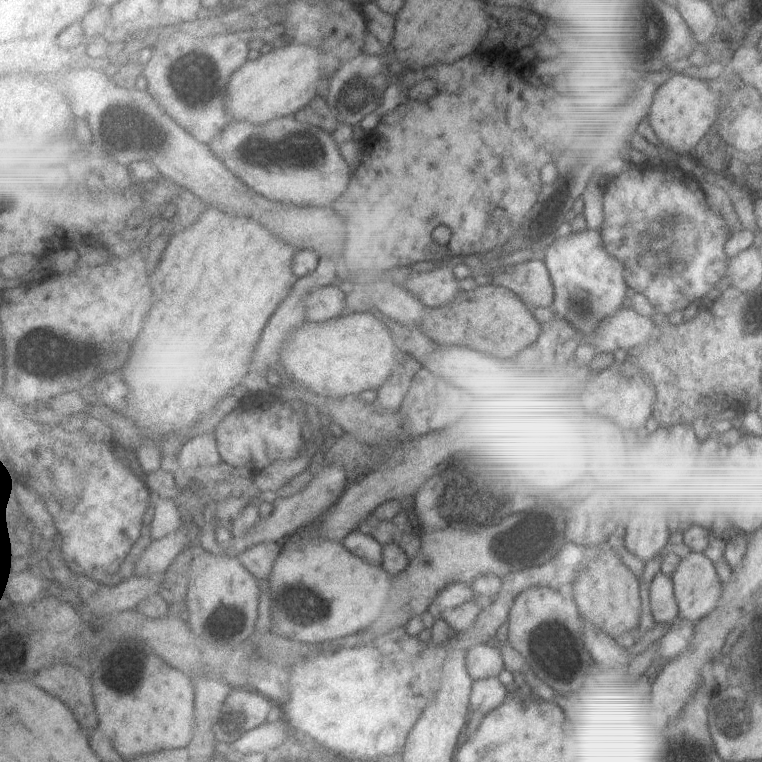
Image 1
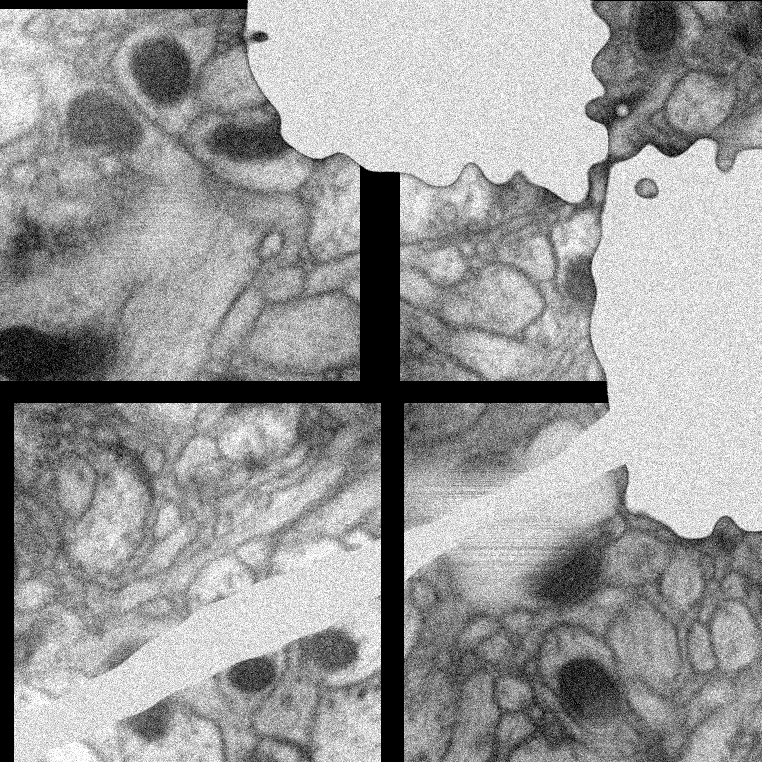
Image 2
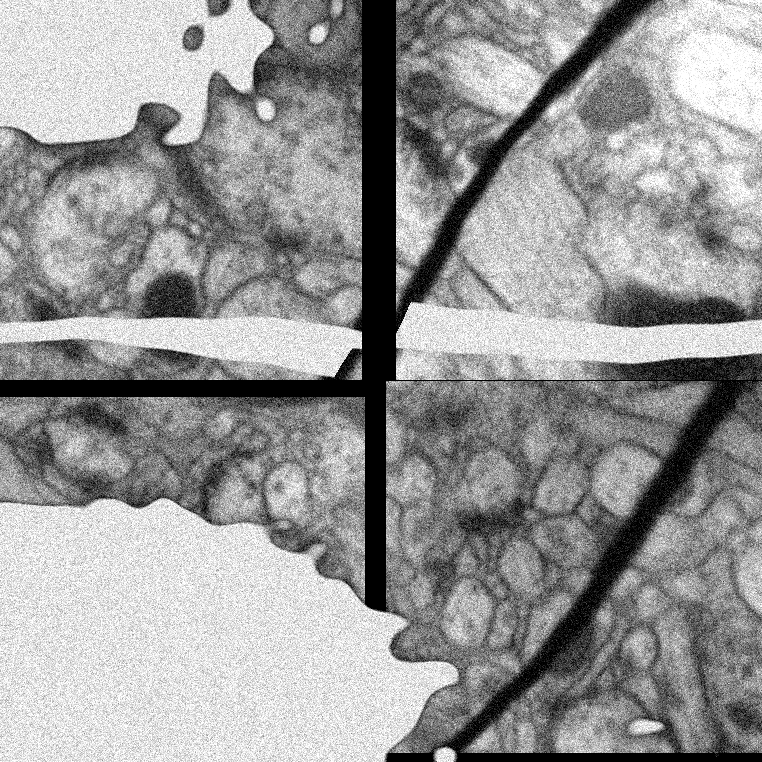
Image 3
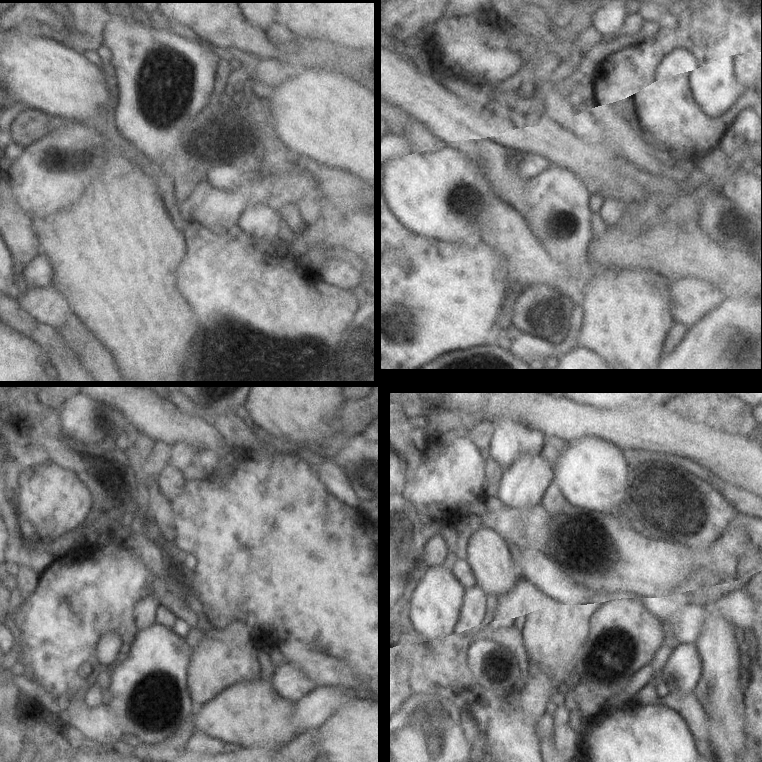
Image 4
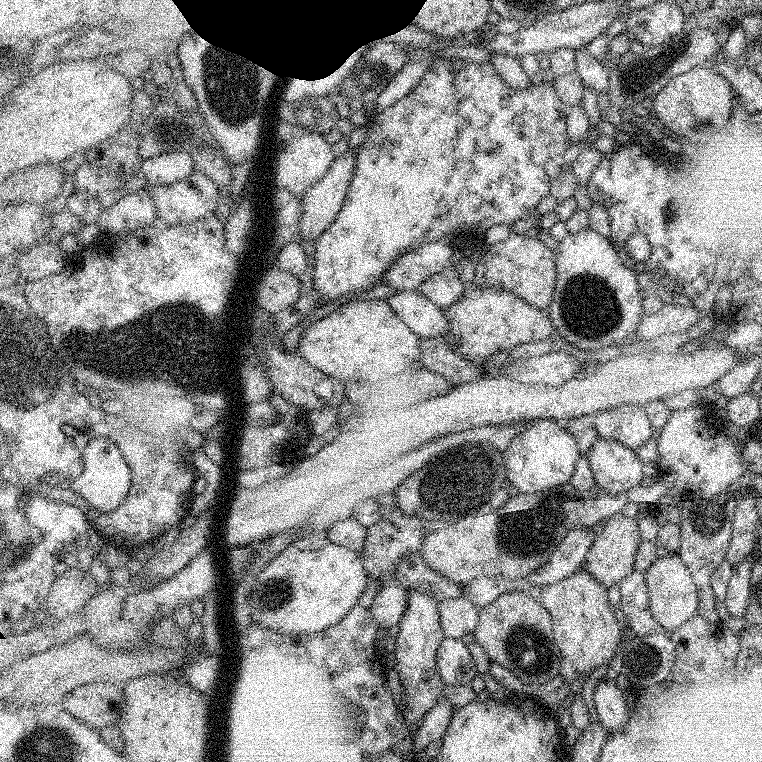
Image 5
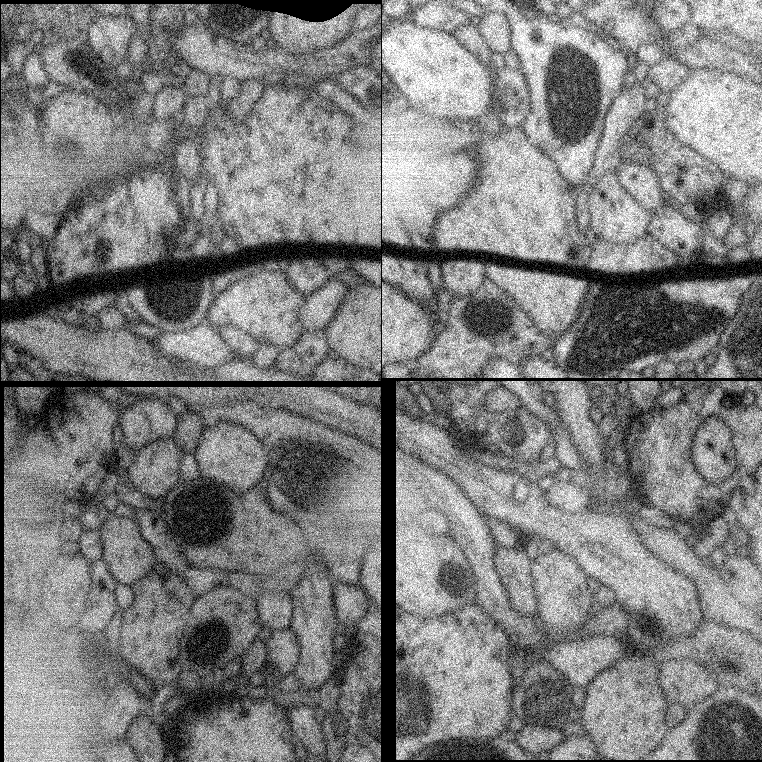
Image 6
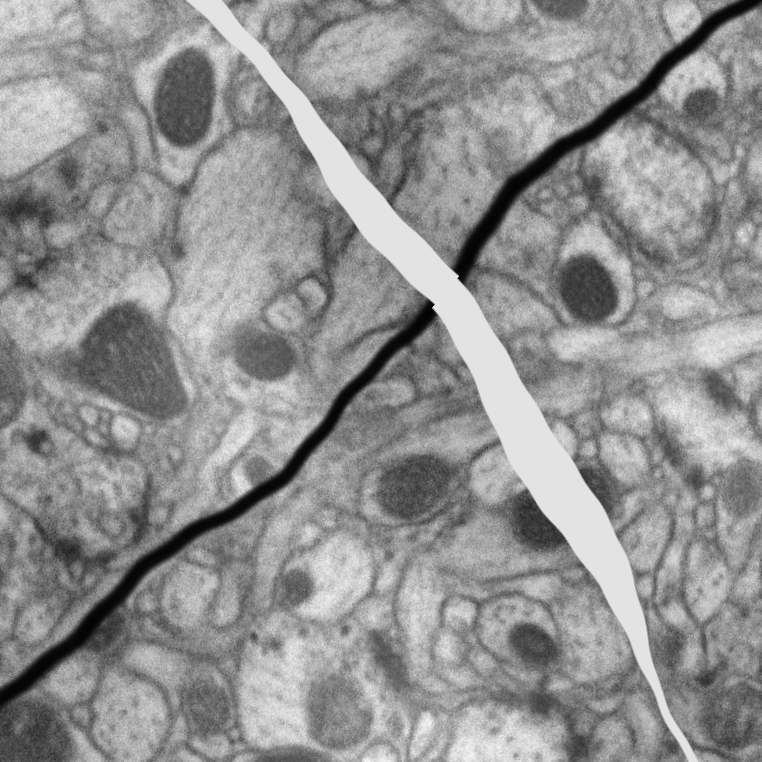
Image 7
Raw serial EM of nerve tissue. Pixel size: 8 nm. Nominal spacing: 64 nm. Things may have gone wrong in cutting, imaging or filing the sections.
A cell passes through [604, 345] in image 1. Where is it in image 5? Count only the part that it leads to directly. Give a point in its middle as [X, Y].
[672, 319]

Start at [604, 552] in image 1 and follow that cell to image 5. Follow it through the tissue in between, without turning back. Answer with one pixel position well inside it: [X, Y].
[584, 628]

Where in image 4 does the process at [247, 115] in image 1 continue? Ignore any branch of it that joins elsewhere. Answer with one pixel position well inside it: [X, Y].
[49, 76]

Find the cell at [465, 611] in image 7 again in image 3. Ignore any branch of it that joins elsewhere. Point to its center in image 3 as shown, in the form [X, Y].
[650, 600]

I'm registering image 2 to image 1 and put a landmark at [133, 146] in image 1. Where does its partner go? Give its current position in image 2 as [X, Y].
[102, 139]

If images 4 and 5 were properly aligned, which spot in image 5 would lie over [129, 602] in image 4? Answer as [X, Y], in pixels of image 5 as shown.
[616, 207]

